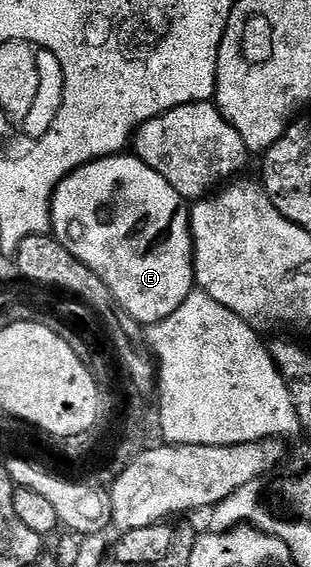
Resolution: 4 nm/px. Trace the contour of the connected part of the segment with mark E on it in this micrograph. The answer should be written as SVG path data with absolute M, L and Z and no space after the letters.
M123 152L112 154L109 158L97 158L95 162L89 162L87 166L82 166L79 170L73 170L67 174L65 180L58 183L58 189L54 192L50 204L50 221L52 234L58 242L72 256L76 256L77 260L82 261L92 272L100 276L104 284L111 290L113 301L119 307L122 305L122 310L128 317L143 322L143 327L149 328L155 326L157 322L164 321L168 316L172 316L172 312L176 312L176 308L180 308L180 304L184 304L186 298L191 297L196 283L193 270L193 242L190 239L190 212L187 203L180 196L180 192L176 192L176 188L172 188L172 184L168 184L168 180L160 176L160 172L148 168L148 164L135 158L133 153Z

